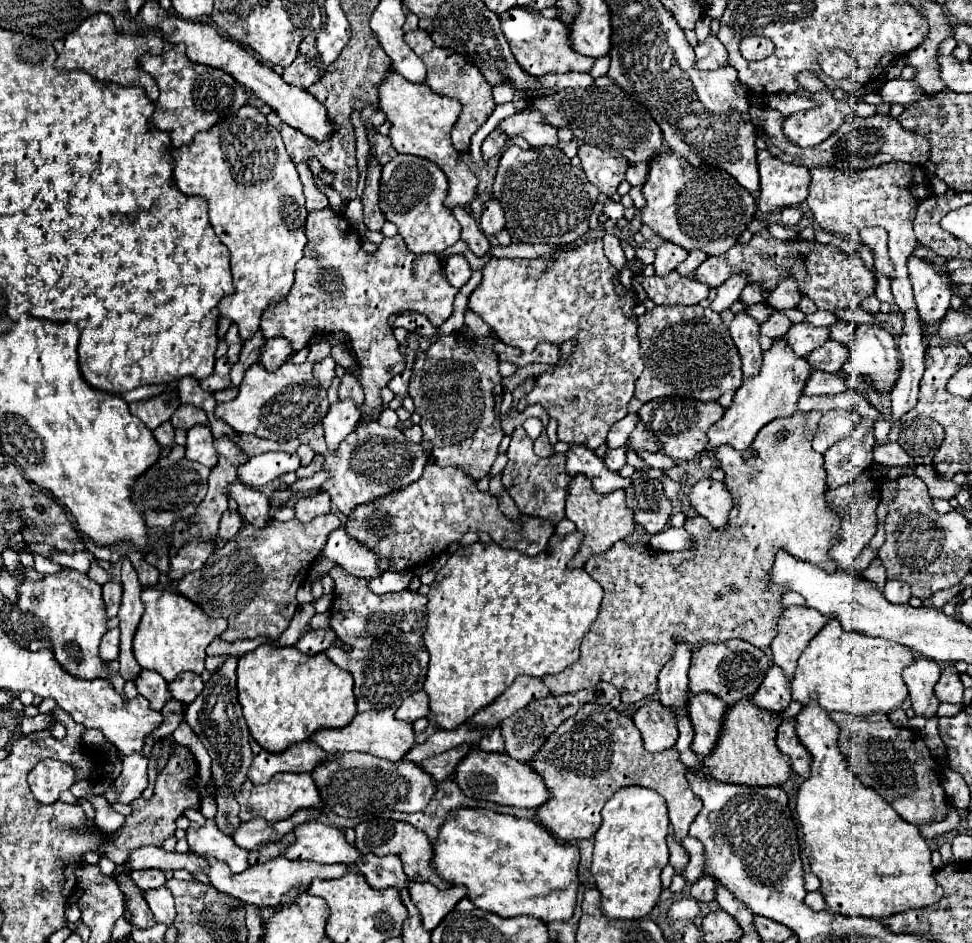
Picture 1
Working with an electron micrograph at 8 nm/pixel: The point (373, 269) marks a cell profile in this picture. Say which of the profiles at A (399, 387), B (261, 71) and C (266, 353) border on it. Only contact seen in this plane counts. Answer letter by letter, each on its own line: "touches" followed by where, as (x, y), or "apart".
A: touches (394, 376)
B: apart
C: touches (284, 339)

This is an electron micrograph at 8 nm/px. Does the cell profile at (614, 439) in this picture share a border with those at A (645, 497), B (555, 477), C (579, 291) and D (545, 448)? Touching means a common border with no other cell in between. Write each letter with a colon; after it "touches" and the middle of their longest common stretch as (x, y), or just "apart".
A: apart
B: apart
C: touches (612, 426)
D: apart

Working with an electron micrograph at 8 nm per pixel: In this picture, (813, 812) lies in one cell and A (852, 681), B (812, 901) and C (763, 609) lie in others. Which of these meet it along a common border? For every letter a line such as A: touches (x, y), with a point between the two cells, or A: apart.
A: touches (817, 704)
B: touches (824, 899)
C: apart

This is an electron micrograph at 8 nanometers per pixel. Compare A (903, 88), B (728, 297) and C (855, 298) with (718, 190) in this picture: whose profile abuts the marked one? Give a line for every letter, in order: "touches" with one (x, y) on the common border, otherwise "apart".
A: apart
B: apart
C: touches (724, 252)

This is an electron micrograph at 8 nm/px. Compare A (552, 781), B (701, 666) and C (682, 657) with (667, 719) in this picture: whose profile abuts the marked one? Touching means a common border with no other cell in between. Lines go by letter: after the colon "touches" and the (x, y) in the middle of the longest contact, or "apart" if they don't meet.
A: touches (642, 740)
B: apart
C: touches (665, 705)

